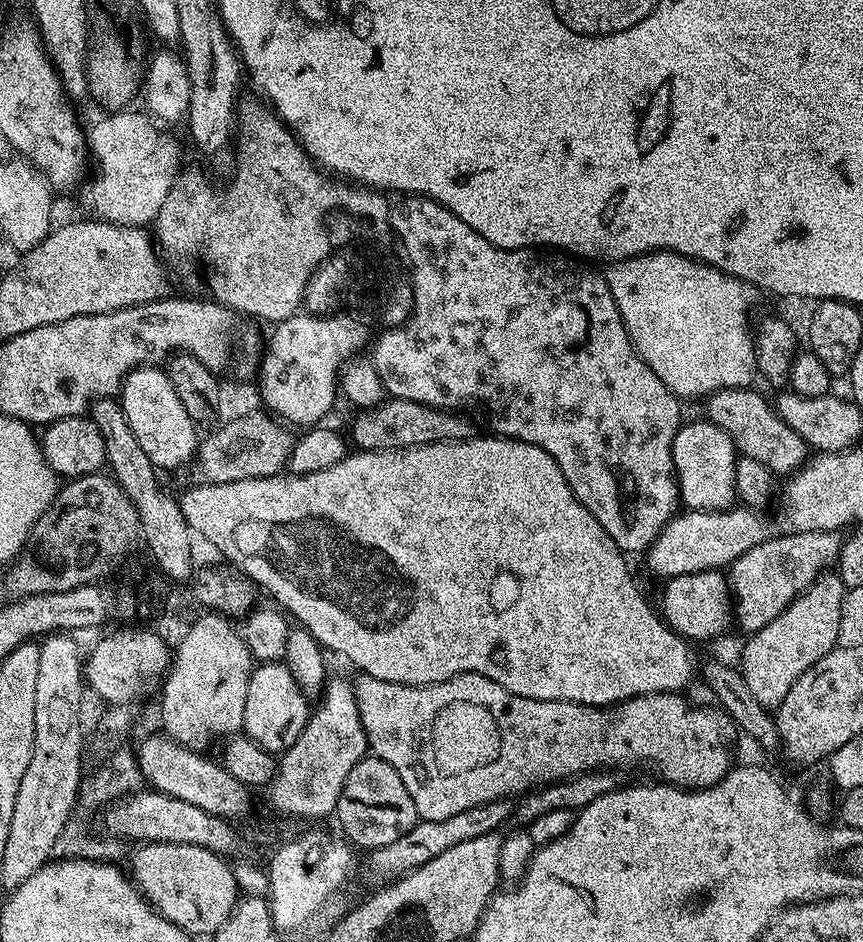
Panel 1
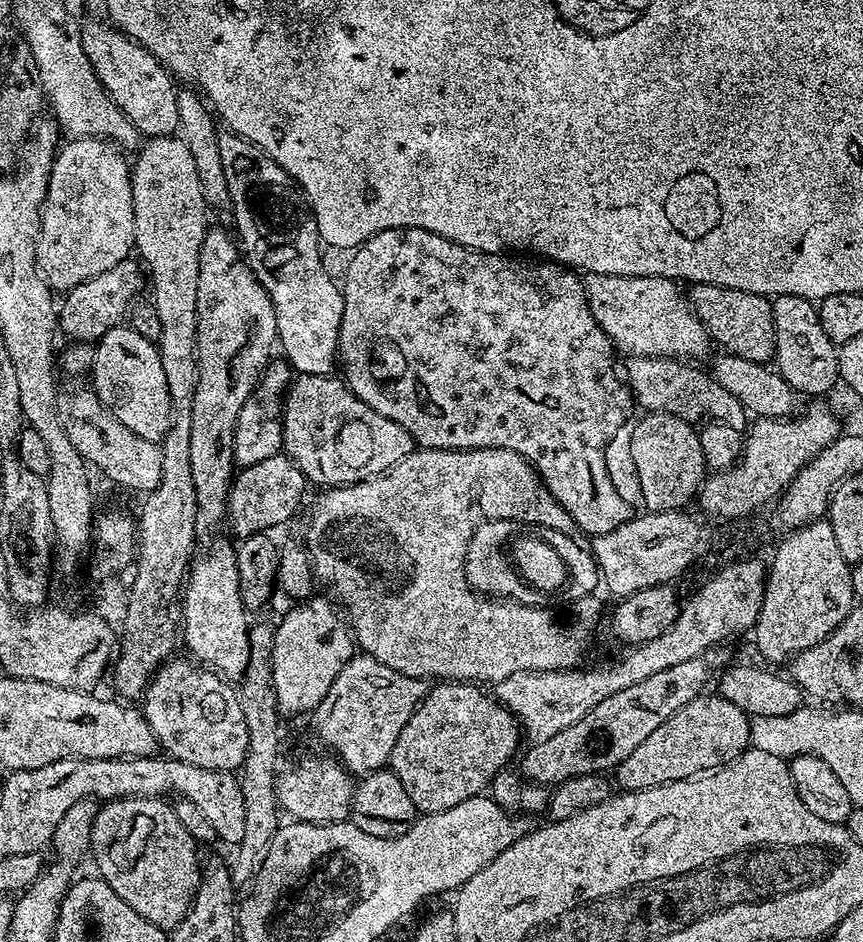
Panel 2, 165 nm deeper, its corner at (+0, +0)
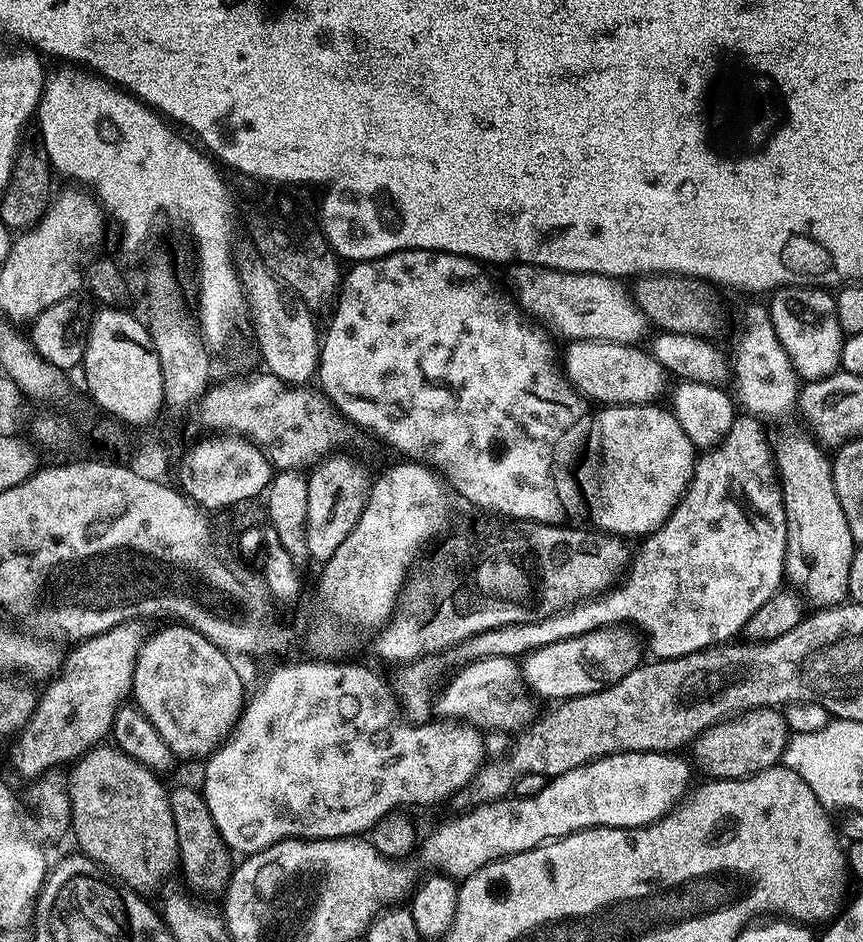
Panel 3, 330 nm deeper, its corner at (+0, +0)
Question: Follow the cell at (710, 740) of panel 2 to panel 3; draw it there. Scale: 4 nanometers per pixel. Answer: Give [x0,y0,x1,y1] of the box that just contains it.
[700,708,790,780]

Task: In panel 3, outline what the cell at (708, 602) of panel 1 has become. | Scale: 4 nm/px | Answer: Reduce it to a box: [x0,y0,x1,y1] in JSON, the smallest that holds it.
[519,626,642,702]

